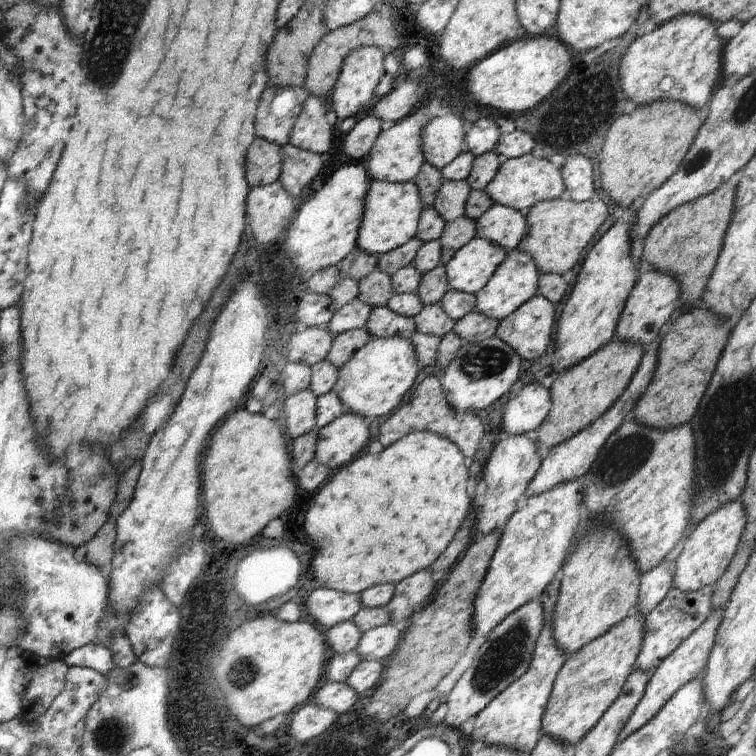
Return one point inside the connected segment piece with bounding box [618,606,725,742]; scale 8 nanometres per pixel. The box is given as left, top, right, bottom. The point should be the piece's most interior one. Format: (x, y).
(685, 664)

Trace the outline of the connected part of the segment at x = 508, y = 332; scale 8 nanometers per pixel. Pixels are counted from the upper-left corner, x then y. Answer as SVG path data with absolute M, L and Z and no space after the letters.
M538 295L530 298L513 313L499 321L495 336L509 344L523 360L536 360L548 352L554 341L554 306L544 297Z

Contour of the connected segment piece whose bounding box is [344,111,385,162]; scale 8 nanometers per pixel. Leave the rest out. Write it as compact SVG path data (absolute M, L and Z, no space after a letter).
M370 111L364 113L344 139L346 156L354 162L362 162L384 126L385 124Z

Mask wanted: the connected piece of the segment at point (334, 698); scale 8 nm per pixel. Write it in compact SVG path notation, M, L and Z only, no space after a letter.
M324 681L320 688L316 689L311 702L322 708L333 710L338 714L348 712L360 695L344 683L330 683Z

